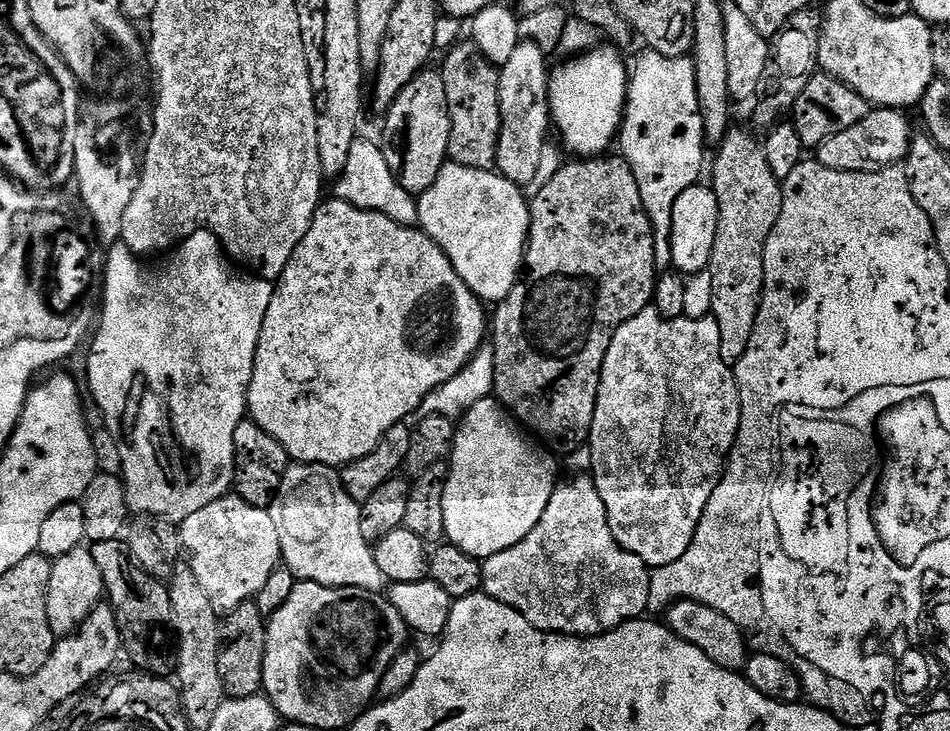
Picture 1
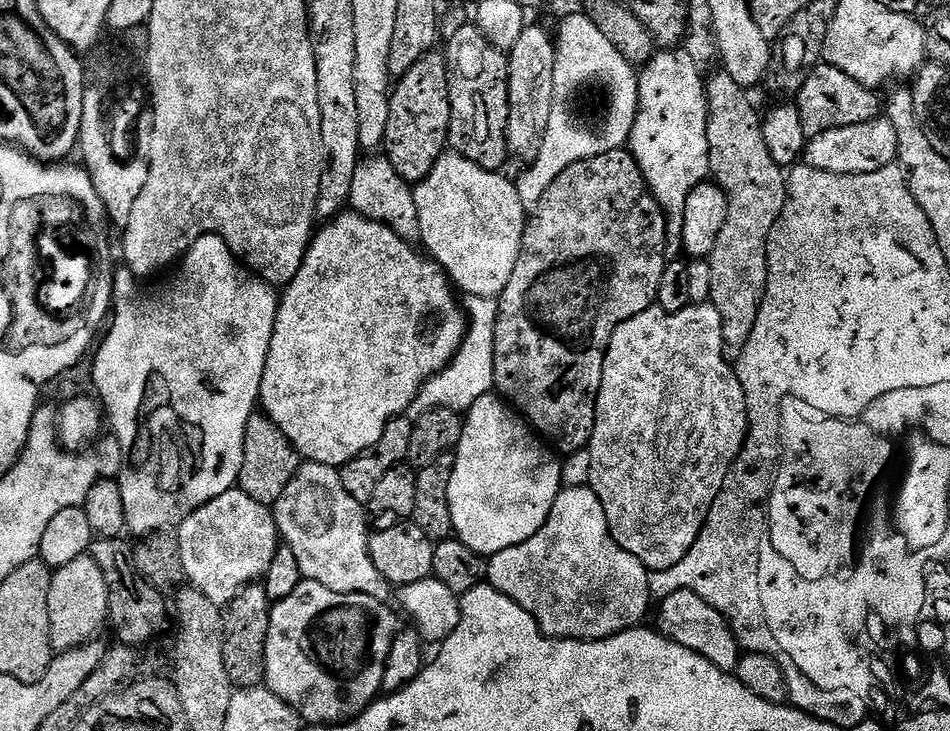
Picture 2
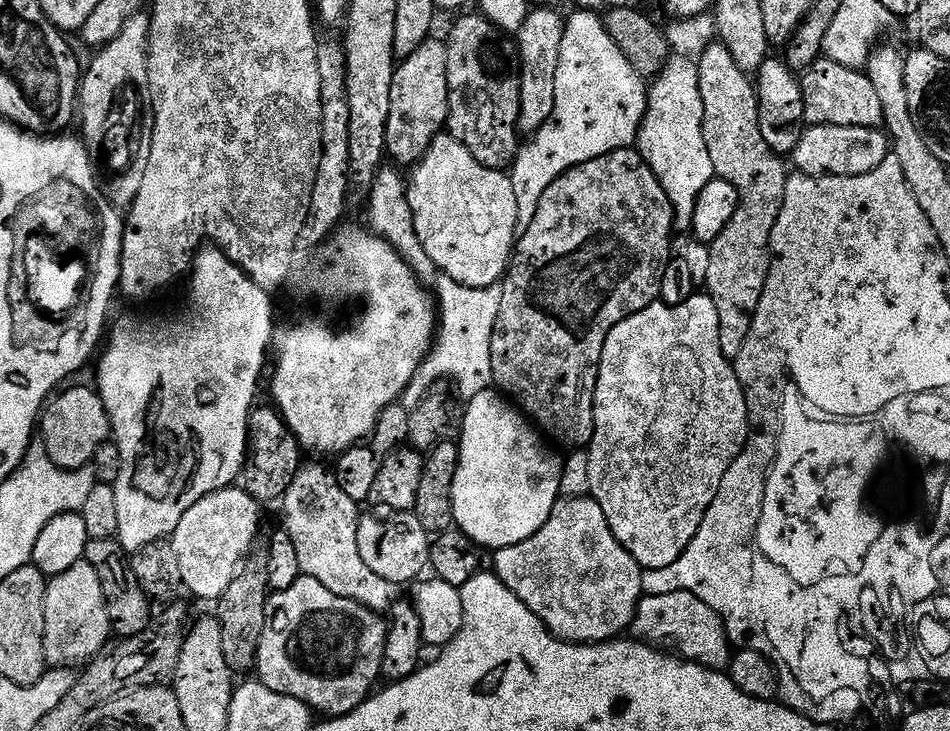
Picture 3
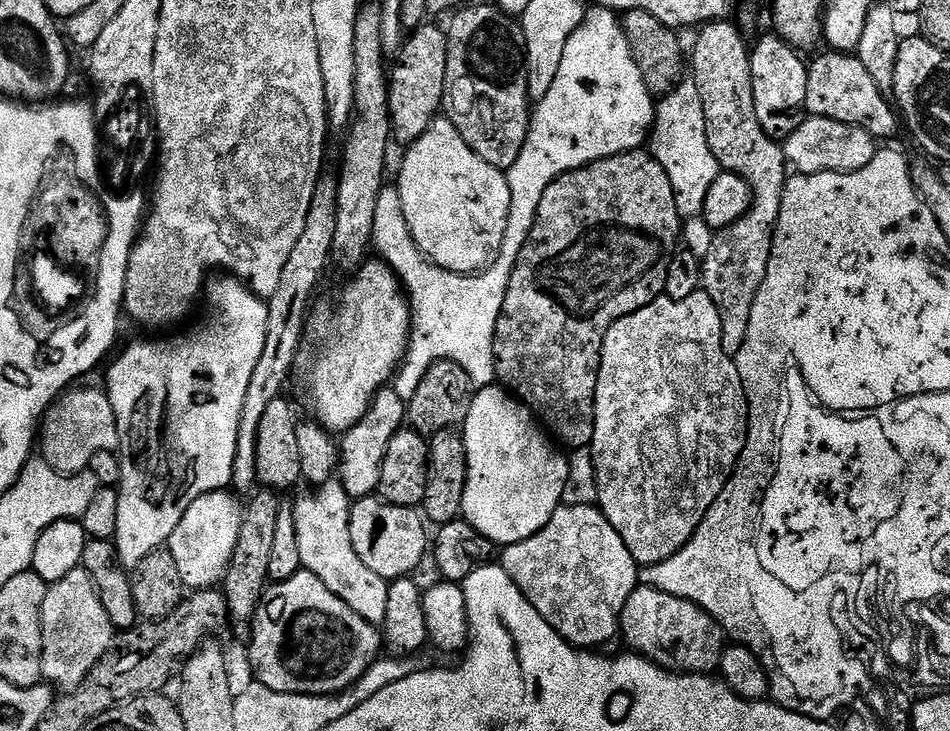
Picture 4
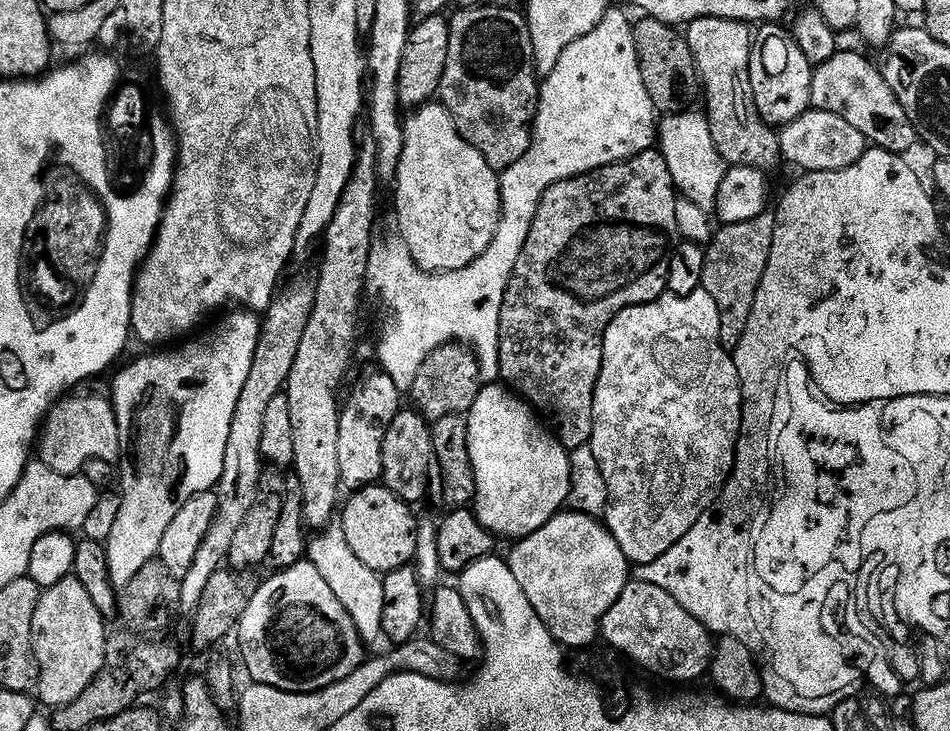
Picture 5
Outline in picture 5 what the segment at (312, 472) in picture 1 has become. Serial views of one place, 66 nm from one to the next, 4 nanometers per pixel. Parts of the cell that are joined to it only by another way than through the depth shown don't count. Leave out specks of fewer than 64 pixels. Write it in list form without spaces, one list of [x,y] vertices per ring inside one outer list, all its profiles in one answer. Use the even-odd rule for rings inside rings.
[[[332,522],[323,531],[317,531],[308,541],[306,558],[326,578],[330,590],[334,590],[334,598],[342,602],[346,614],[354,622],[361,641],[369,653],[380,654],[389,647],[386,634],[382,630],[382,586],[384,581],[381,573],[370,570],[350,550],[350,542],[346,542],[346,534],[340,529],[339,523]]]

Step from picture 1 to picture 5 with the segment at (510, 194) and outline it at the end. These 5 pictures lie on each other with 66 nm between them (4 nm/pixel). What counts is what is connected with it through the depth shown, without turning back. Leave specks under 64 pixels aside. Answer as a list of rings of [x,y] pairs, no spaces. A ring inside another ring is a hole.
[[[439,102],[423,104],[423,106],[415,109],[409,116],[412,117],[407,117],[404,125],[404,153],[402,154],[402,162],[398,166],[394,181],[395,188],[397,187],[396,220],[400,223],[398,236],[399,239],[406,242],[406,246],[410,250],[414,262],[423,272],[431,272],[433,274],[460,274],[465,270],[471,269],[472,264],[490,246],[490,242],[498,230],[498,222],[500,221],[500,178],[495,170],[486,162],[486,158],[482,158],[480,151],[474,146],[470,146],[470,142],[466,142],[462,138],[462,134],[456,129],[454,118],[444,108],[443,104]]]

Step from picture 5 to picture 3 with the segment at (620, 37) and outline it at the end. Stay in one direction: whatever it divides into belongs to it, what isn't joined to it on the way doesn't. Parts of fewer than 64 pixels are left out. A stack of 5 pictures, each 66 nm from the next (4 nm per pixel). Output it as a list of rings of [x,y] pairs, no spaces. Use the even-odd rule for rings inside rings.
[[[592,10],[573,11],[572,17],[564,20],[562,34],[562,54],[558,62],[558,74],[554,74],[554,114],[536,132],[531,133],[528,145],[517,151],[516,159],[510,165],[510,175],[514,186],[514,198],[518,202],[518,222],[520,228],[534,222],[538,202],[546,194],[546,186],[554,182],[566,170],[602,154],[610,154],[619,148],[631,148],[637,143],[637,136],[647,110],[648,93],[642,77],[630,66],[630,62],[618,50],[614,38],[606,30],[603,19]],[[381,167],[374,178],[372,187],[367,189],[368,221],[367,227],[381,236],[410,266],[410,270],[420,283],[434,293],[438,305],[438,331],[432,350],[422,362],[422,366],[414,374],[410,386],[406,386],[402,403],[407,412],[412,412],[428,397],[428,393],[437,387],[439,380],[453,380],[455,391],[461,401],[473,400],[478,394],[489,391],[493,387],[492,367],[490,366],[490,338],[494,334],[494,322],[498,318],[498,306],[502,306],[502,287],[467,288],[454,278],[450,278],[437,268],[434,261],[426,254],[426,250],[418,242],[418,234],[414,230],[414,214],[408,201],[408,185],[405,177],[395,172],[395,167]]]

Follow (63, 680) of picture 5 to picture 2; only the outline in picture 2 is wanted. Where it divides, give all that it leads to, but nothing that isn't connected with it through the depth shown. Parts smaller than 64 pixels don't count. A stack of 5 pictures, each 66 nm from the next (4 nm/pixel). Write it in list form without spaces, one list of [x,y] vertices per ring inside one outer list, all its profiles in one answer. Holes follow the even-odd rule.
[[[92,555],[79,556],[74,562],[55,569],[50,582],[50,634],[52,647],[57,653],[80,648],[101,634],[100,627],[110,620],[108,611],[108,587],[104,568],[94,562]]]

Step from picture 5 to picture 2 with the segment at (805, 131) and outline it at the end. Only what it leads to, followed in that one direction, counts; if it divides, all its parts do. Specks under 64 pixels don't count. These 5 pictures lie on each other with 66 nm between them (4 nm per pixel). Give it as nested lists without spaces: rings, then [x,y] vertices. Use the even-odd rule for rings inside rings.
[[[886,118],[870,122],[858,122],[858,126],[842,126],[826,130],[811,137],[806,149],[806,163],[812,168],[826,170],[830,174],[874,174],[886,166],[897,163],[900,154],[898,134]]]

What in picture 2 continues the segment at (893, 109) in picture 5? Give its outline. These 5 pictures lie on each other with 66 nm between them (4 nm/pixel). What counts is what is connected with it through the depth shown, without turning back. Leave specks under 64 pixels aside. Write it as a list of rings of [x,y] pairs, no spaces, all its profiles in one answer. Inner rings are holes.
[[[827,62],[817,63],[809,72],[800,91],[795,93],[794,103],[802,118],[802,130],[809,138],[842,126],[858,126],[858,122],[870,122],[882,112],[882,100],[873,89],[854,82],[850,74],[838,70]]]

